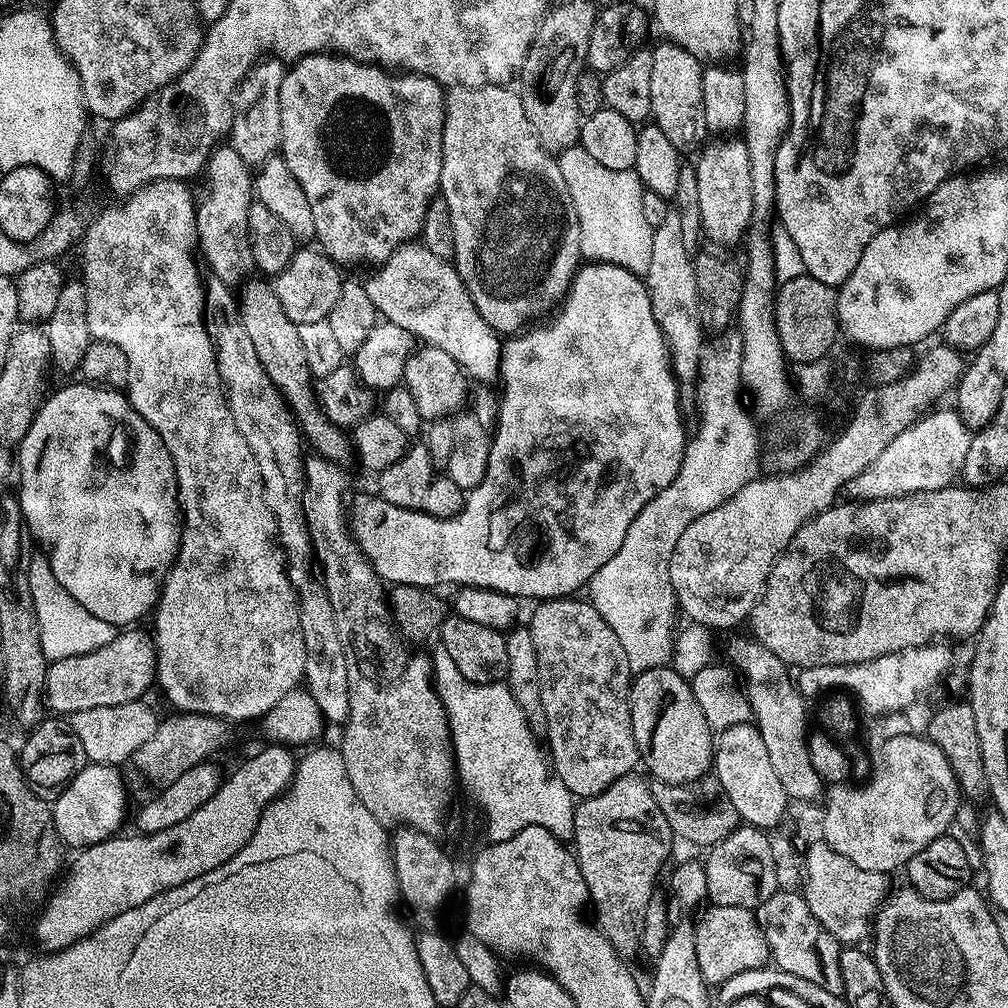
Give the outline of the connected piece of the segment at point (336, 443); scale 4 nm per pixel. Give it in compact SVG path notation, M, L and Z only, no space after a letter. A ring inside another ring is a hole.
M271 283L246 284L238 292L238 311L246 335L258 354L258 362L262 362L266 374L270 374L270 382L274 382L285 404L296 417L303 439L310 446L312 443L311 449L338 465L347 465L347 460L352 460L354 456L353 441L341 425L330 422L320 411L320 401L316 399L314 391L314 377L310 366L306 366L302 342L298 339L298 324L286 318L286 310L282 310L282 302L278 302L275 287Z

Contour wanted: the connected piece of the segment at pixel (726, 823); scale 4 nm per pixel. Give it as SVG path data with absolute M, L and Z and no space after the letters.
M715 779L697 780L695 784L662 784L652 788L654 798L666 814L673 837L689 840L703 850L711 849L713 844L722 842L741 823L741 818Z

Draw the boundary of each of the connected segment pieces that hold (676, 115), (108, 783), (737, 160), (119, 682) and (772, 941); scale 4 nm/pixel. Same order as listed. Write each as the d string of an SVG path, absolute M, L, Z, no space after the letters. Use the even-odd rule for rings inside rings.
M663 42L651 49L652 71L650 73L650 106L651 119L674 142L674 146L687 150L700 132L705 131L704 111L702 110L702 62L682 46Z
M89 762L51 805L56 832L69 849L89 848L91 844L112 839L123 829L120 827L124 824L124 811L128 808L128 792L124 789L124 776L120 771L119 767L111 764Z
M724 138L721 144L712 144L708 153L696 164L696 208L700 211L700 228L704 236L716 248L732 248L749 231L748 222L753 219L752 191L750 190L750 158L743 139Z
M128 628L117 633L106 646L90 654L74 655L51 661L45 684L45 703L57 715L71 716L82 710L101 706L126 705L140 700L143 692L153 687L156 676L156 644L153 635Z
M778 890L760 907L755 909L756 921L768 937L771 959L775 967L786 970L790 974L798 974L798 978L806 978L806 982L815 982L822 990L830 990L830 994L841 995L844 990L842 982L842 966L840 965L840 941L834 939L814 918L810 906L804 901L799 891L784 892Z

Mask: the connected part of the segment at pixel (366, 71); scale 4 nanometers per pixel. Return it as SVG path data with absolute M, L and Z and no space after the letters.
M335 54L303 56L285 71L284 81L281 84L281 142L278 152L283 156L286 166L290 166L290 174L298 178L298 186L302 186L306 199L310 201L310 211L314 217L316 231L315 243L319 245L324 255L336 261L337 265L379 266L390 258L390 254L394 254L394 250L398 250L404 244L413 243L419 237L422 222L426 218L426 210L430 202L437 199L440 191L445 95L445 89L441 84L428 76L418 76L415 72L409 71L397 74L392 70L385 71L379 64L362 64L359 60L351 60L348 56Z

